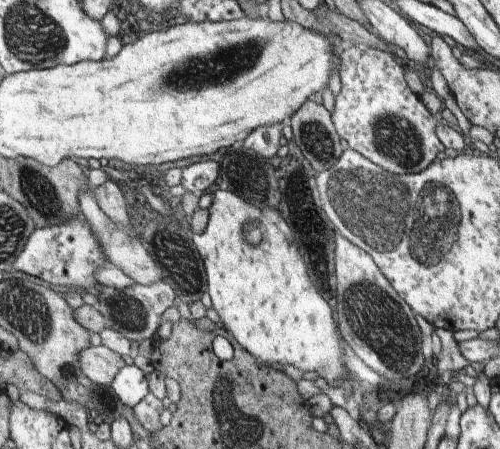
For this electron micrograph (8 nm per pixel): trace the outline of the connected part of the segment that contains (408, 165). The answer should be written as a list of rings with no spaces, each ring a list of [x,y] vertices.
[[[368,46],[344,47],[339,55],[341,90],[331,118],[338,135],[358,153],[391,174],[417,174],[444,151],[434,115],[410,91],[404,69],[386,50]]]

